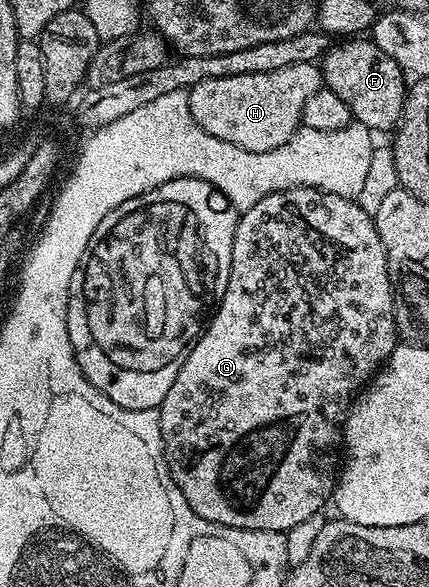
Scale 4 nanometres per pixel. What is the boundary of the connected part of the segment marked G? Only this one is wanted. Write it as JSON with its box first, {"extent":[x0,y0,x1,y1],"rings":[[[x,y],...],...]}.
{"extent":[158,188,400,533],"rings":[[[289,188],[283,192],[273,192],[264,198],[260,198],[260,202],[256,202],[256,206],[252,206],[238,217],[238,225],[234,231],[234,241],[232,242],[232,266],[228,274],[228,286],[224,290],[224,298],[220,302],[218,309],[214,311],[214,315],[210,317],[210,322],[206,325],[206,330],[203,332],[202,337],[192,346],[184,366],[180,366],[180,374],[176,374],[176,382],[172,382],[172,386],[168,386],[168,394],[164,394],[164,402],[158,408],[160,434],[162,435],[162,445],[166,451],[168,470],[172,474],[176,486],[180,486],[180,494],[184,494],[188,506],[192,506],[192,510],[196,510],[196,514],[200,514],[200,518],[208,518],[208,522],[216,522],[224,526],[243,528],[253,532],[286,533],[292,526],[296,526],[299,522],[304,522],[304,518],[312,518],[319,515],[323,511],[321,508],[328,504],[328,501],[334,495],[334,486],[340,475],[340,449],[344,444],[344,425],[347,423],[348,413],[360,389],[385,364],[386,359],[392,354],[392,350],[397,348],[400,343],[396,318],[394,317],[396,297],[394,286],[391,284],[390,275],[388,274],[384,242],[380,242],[380,234],[374,225],[373,215],[369,211],[365,212],[358,203],[357,199],[341,196],[335,192],[325,192],[315,188]]]}

